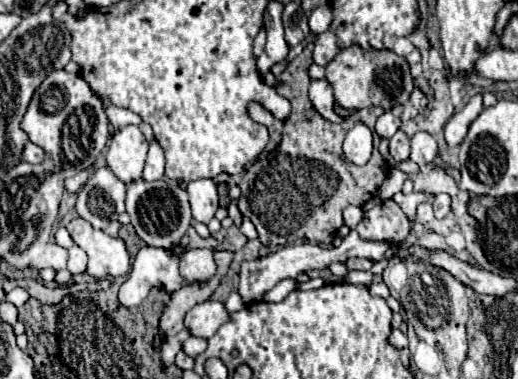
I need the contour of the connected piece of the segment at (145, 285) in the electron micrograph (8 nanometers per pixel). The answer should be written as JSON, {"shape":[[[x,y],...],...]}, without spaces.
{"shape":[[[143,246],[133,260],[127,280],[119,288],[119,302],[131,308],[139,306],[151,288],[173,292],[183,286],[185,280],[179,274],[179,256],[165,248]]]}

